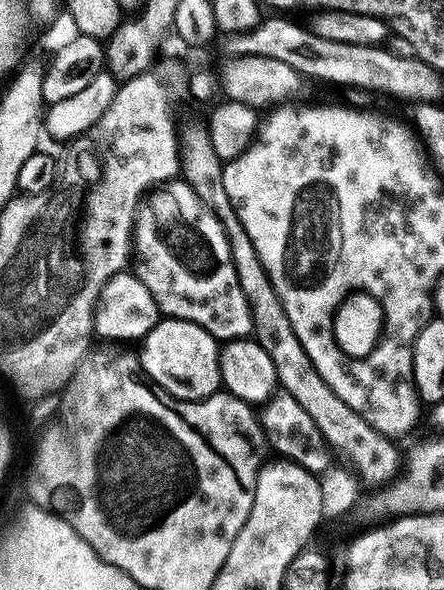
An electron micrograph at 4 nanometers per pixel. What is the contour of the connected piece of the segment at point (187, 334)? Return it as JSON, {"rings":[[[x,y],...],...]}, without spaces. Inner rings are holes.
{"rings":[[[165,316],[150,328],[140,346],[142,370],[171,396],[197,402],[222,389],[219,342],[205,327],[182,318]]]}

